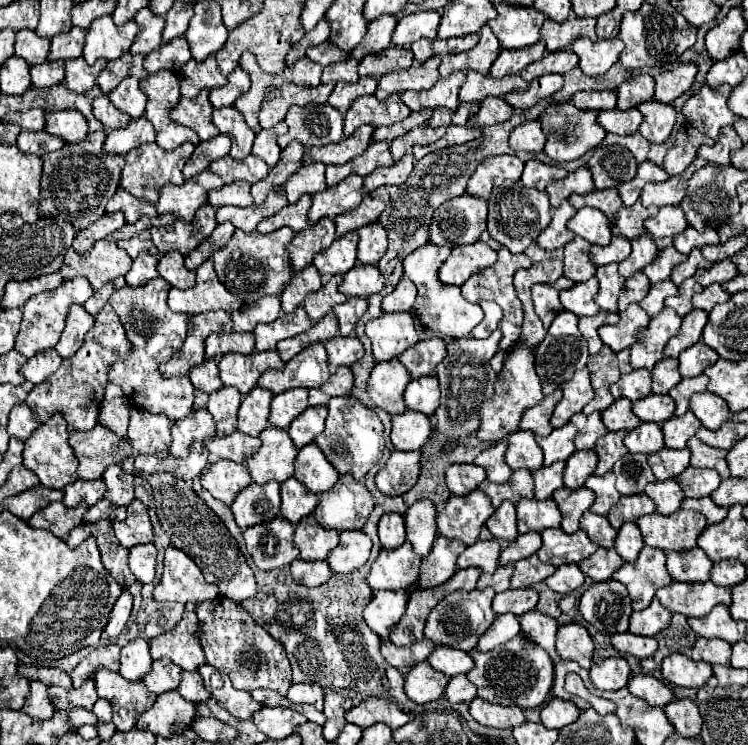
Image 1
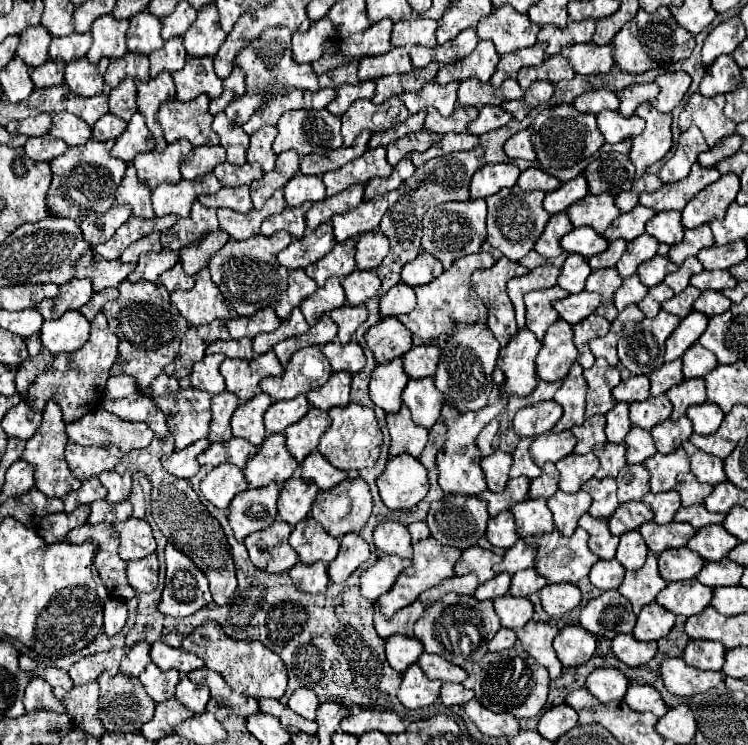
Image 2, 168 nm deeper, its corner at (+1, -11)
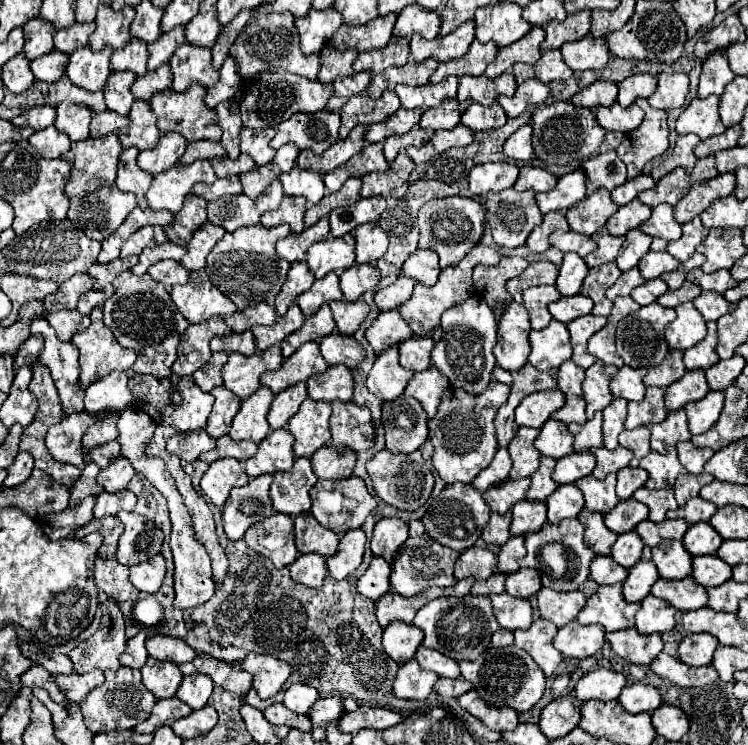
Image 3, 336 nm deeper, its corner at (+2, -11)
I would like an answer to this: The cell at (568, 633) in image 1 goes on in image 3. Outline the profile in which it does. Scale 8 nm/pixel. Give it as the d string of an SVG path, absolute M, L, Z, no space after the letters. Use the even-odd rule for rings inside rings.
M578 621L566 623L562 629L558 629L554 637L554 647L564 657L584 659L598 653L602 645L604 645L604 627L598 625L584 627Z

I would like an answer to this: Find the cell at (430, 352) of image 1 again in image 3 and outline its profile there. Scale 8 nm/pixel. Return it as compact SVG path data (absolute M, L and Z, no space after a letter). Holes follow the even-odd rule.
M410 337L404 343L400 343L400 365L414 373L424 371L430 367L432 349L432 337Z

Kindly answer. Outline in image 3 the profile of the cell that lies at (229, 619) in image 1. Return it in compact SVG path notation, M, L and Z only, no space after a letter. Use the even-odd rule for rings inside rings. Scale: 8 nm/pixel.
M248 653L244 659L230 663L234 669L250 671L252 673L252 685L260 699L270 699L274 697L282 685L286 683L290 675L290 665L286 661L280 661L270 655L258 655L258 653Z

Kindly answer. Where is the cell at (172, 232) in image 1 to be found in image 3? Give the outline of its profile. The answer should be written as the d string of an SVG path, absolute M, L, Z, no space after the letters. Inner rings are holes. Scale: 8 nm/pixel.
M188 195L184 207L174 215L172 225L166 225L164 231L172 243L188 245L194 231L206 223L206 201L196 195Z

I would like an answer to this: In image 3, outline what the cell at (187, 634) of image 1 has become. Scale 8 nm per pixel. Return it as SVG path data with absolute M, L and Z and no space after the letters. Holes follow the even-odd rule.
M154 635L150 639L146 639L146 649L148 655L158 659L158 661L170 661L170 663L186 663L192 661L196 657L196 651L186 645L182 639L174 639L174 637L162 637L162 635Z

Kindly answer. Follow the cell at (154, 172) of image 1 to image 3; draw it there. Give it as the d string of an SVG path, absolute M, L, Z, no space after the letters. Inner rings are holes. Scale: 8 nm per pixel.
M164 133L158 147L142 151L138 155L138 167L150 175L160 175L166 169L178 165L182 151L186 149L186 139L178 133Z

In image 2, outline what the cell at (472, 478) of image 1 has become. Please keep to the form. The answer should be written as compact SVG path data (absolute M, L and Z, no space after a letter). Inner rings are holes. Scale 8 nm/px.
M495 385L491 395L489 395L489 403L479 409L479 411L467 411L467 413L459 413L455 411L455 407L451 407L449 403L443 405L443 423L447 427L447 439L443 443L443 447L439 449L437 455L437 469L439 469L439 485L445 493L463 493L463 495L479 495L481 491L487 489L485 485L485 475L481 471L481 451L477 447L477 437L481 433L481 429L499 415L501 409L505 409L507 405L507 397L501 395L501 385Z

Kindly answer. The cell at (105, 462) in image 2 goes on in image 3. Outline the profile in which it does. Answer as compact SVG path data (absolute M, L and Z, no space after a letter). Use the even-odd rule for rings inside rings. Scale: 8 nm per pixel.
M100 413L100 421L90 427L90 431L86 431L86 435L82 437L82 455L88 457L88 453L94 447L100 447L104 443L110 443L118 437L118 429L116 429L116 417L118 413Z

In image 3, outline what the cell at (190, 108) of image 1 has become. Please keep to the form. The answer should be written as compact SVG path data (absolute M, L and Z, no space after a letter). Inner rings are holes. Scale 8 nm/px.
M192 85L188 91L184 93L176 93L176 91L160 91L158 95L154 95L154 99L150 99L150 107L158 119L158 129L162 133L168 131L176 131L180 133L186 141L198 141L198 139L210 139L210 141L220 141L222 137L222 129L218 127L218 119L216 119L216 111L206 107L204 103L206 97L206 89L202 85Z

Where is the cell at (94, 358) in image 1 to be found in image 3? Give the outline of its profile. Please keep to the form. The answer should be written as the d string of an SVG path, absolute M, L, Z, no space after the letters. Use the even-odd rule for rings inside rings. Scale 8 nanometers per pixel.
M94 307L90 313L90 327L74 335L74 345L80 351L80 379L78 385L86 389L98 379L106 377L112 371L130 369L136 361L136 351L122 347L110 329L102 321L102 309Z

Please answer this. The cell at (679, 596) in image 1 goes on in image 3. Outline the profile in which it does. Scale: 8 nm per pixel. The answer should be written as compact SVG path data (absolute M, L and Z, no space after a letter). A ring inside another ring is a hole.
M692 577L680 581L658 579L652 587L652 595L668 601L678 611L696 611L708 603L706 589L700 583L696 583Z

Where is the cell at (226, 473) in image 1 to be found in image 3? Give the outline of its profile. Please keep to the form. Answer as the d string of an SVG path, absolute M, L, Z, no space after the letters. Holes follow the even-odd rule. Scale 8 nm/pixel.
M220 459L210 465L210 469L200 479L200 489L212 499L216 507L224 507L230 489L242 487L250 481L246 471L242 471L242 463L236 459Z

